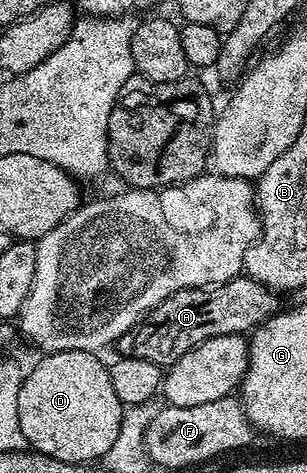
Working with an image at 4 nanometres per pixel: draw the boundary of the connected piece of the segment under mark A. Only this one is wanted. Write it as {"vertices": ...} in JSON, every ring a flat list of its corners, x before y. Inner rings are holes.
{"vertices":[[246,275,234,277,224,285,212,285,205,289,182,289,169,295,140,320,133,332,122,338,121,345,137,359,149,359,149,363,161,366,173,364,185,351,213,339,217,335,250,334,263,322,280,312,280,294,274,289,257,283]]}

